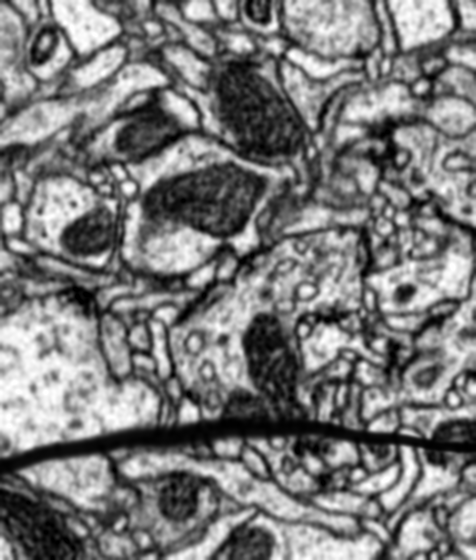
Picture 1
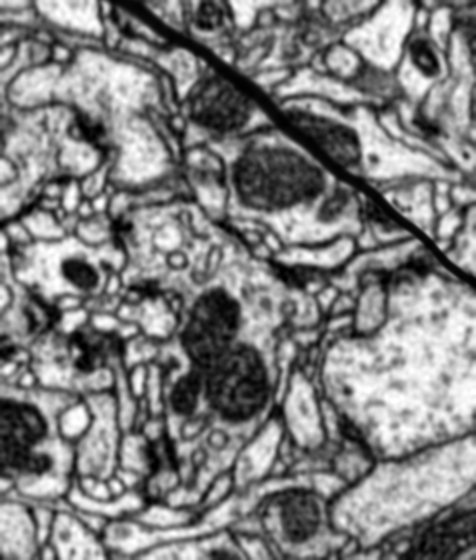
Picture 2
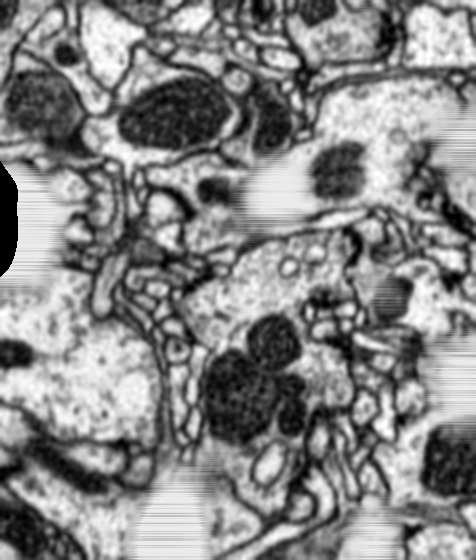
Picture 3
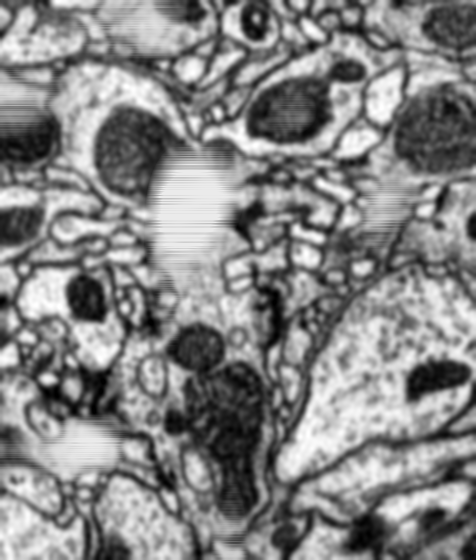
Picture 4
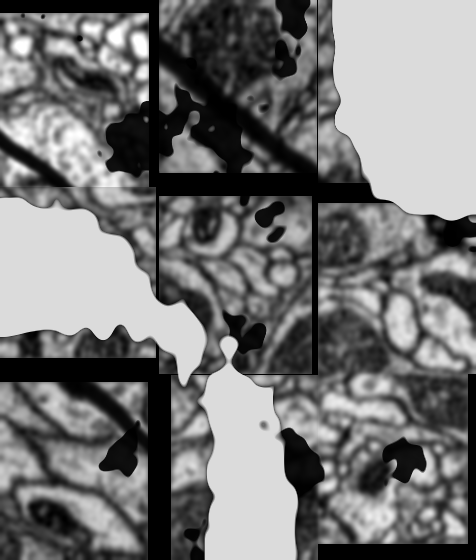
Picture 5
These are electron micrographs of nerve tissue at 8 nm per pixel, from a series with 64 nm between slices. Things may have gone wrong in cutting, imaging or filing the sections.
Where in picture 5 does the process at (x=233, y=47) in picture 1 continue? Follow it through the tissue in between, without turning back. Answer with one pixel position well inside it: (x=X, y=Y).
(x=286, y=276)

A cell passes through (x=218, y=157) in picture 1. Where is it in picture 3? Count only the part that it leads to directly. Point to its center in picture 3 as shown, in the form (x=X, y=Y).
(x=210, y=185)

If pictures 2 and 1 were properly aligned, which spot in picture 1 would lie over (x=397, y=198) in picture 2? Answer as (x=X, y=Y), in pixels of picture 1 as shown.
(x=70, y=197)

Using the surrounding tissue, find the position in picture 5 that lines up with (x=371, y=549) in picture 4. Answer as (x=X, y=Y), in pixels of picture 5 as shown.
(x=105, y=544)

